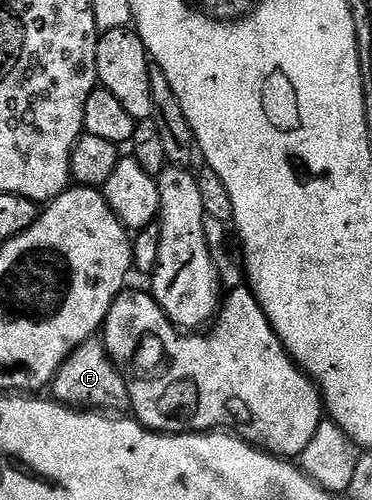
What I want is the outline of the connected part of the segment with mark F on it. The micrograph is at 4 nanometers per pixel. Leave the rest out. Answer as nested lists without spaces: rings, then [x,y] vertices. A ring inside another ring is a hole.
[[[93,337],[79,343],[62,361],[50,384],[50,395],[57,403],[77,409],[107,409],[124,413],[130,407],[130,393],[124,375],[99,338]],[[52,391],[52,392],[51,392]]]

